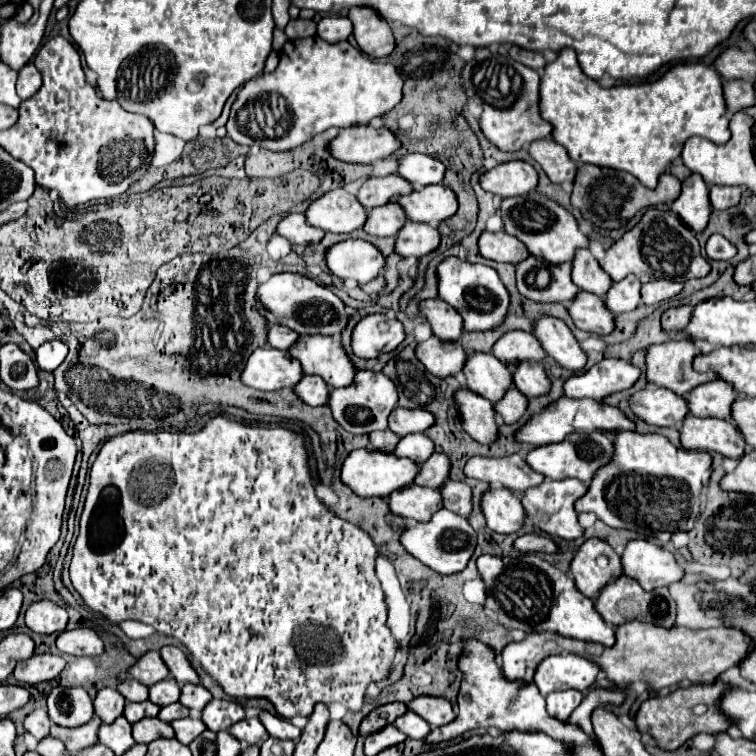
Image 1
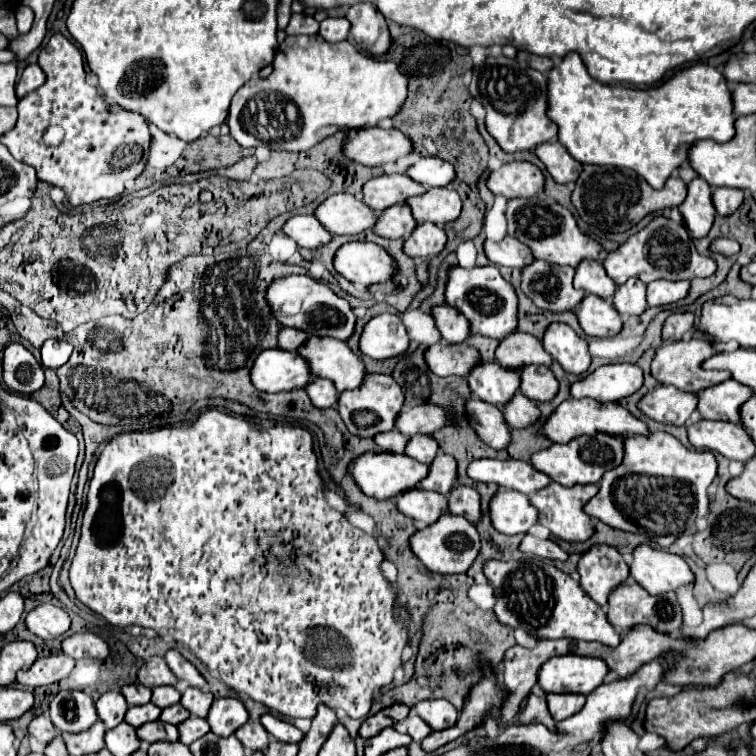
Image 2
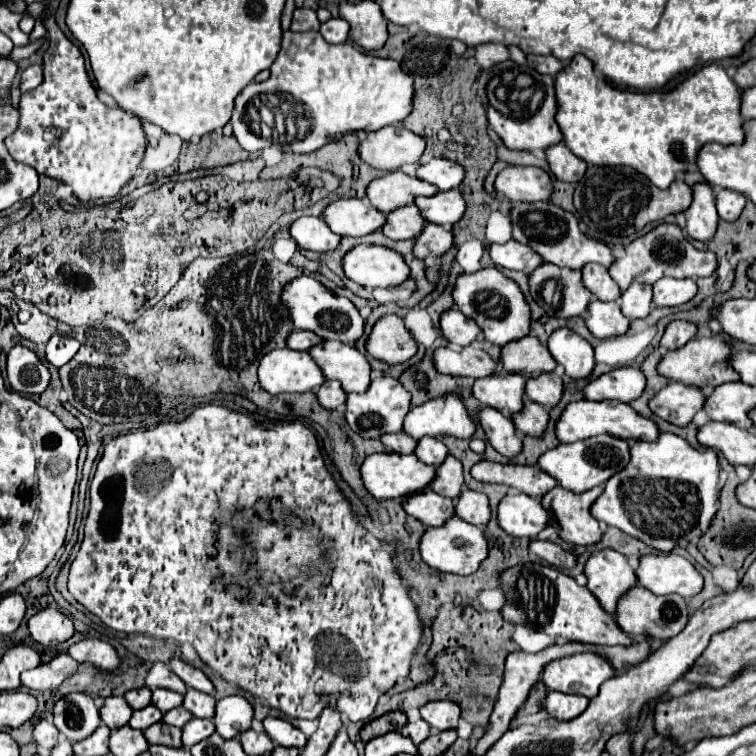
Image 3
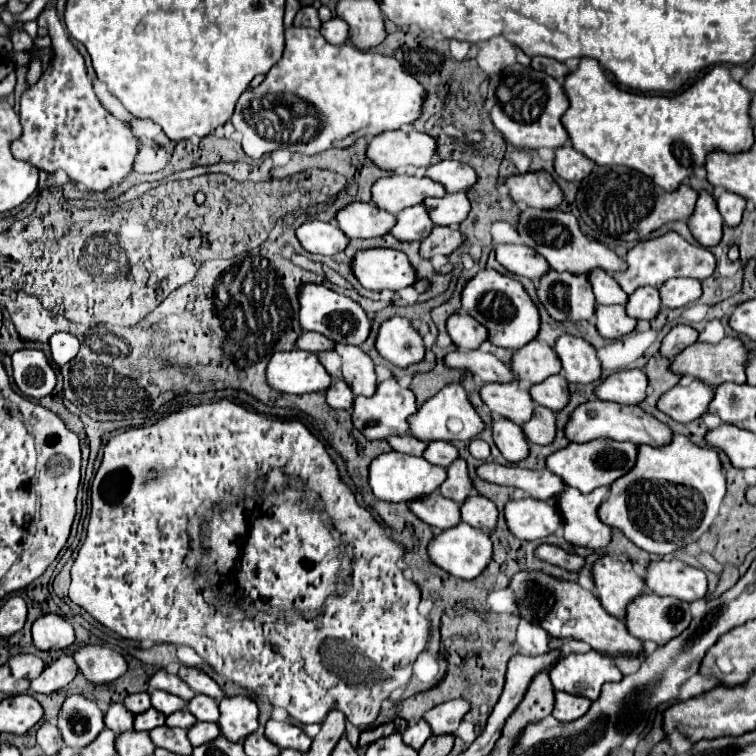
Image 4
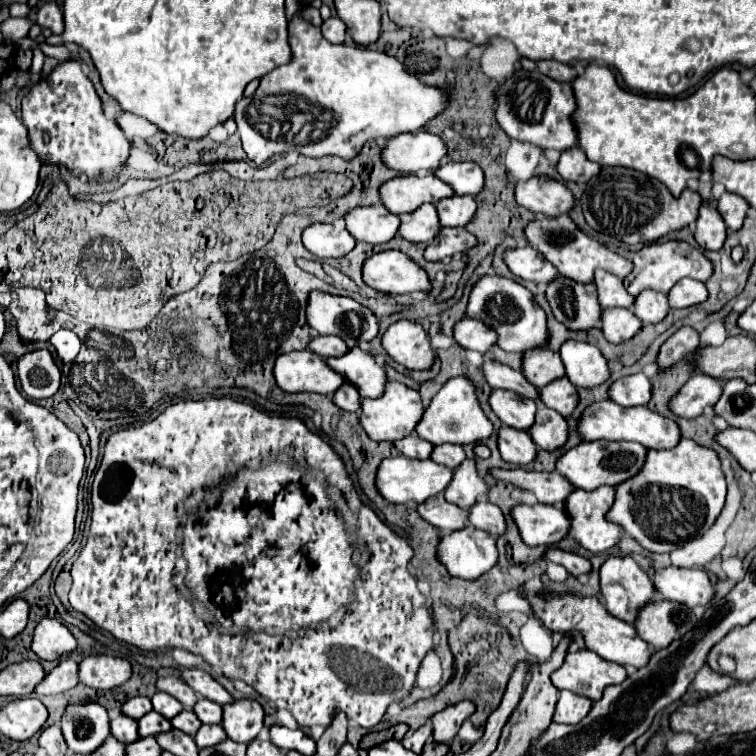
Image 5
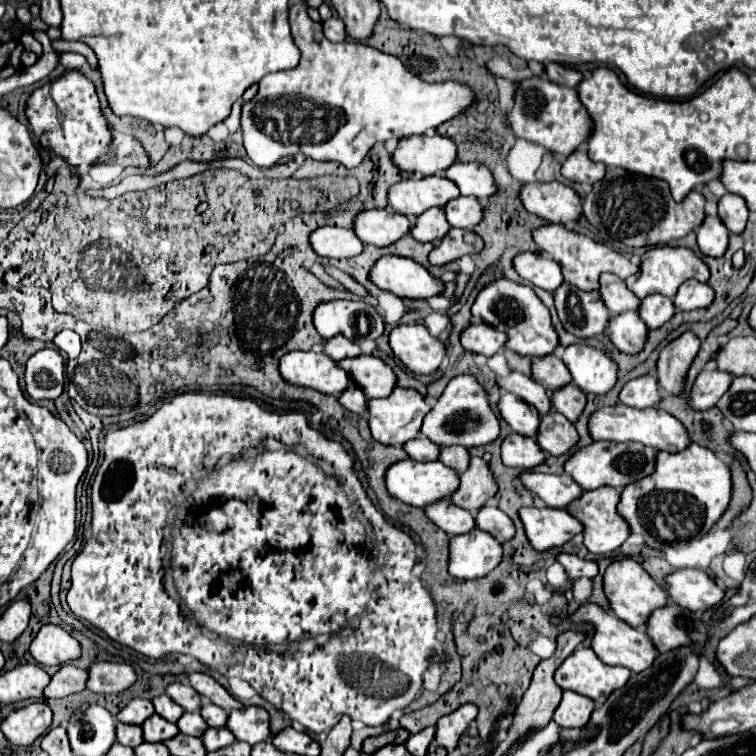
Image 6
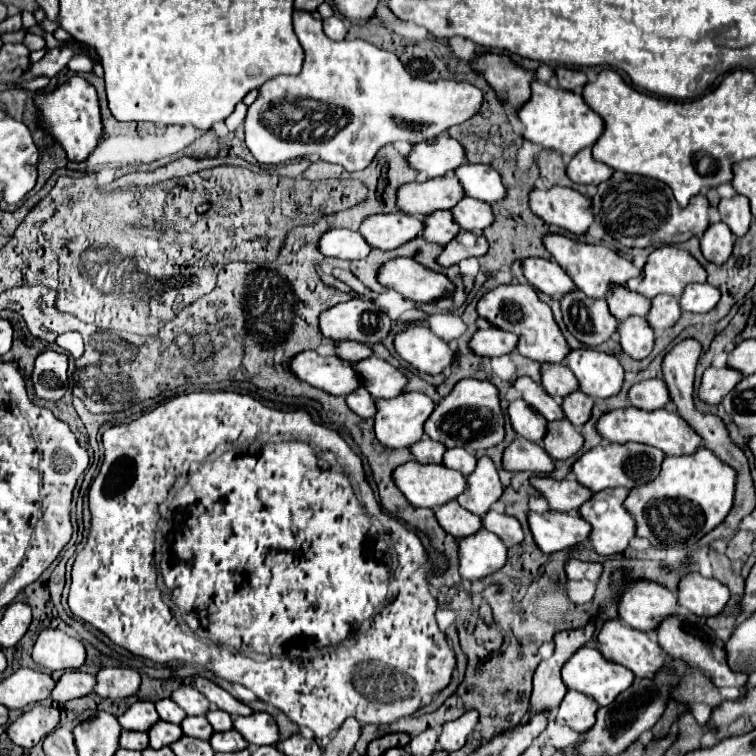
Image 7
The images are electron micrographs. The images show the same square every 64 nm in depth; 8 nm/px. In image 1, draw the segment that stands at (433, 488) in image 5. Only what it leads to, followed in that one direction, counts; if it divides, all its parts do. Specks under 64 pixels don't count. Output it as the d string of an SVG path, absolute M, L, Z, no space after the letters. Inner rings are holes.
M354 450L348 454L342 466L342 482L348 484L358 496L378 496L386 498L392 492L410 486L414 478L420 474L420 464L410 458L400 458L386 452L370 452L370 450Z

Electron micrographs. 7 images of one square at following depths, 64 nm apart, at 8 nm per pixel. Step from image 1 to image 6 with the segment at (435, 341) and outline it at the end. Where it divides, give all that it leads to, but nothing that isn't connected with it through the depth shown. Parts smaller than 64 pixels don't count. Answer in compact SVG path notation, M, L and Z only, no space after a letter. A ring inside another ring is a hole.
M510 372L510 376L498 378L498 384L502 390L508 390L508 392L516 394L518 398L522 398L524 402L532 404L540 412L540 416L552 412L552 400L550 400L548 390L544 390L530 376L520 374L520 372Z

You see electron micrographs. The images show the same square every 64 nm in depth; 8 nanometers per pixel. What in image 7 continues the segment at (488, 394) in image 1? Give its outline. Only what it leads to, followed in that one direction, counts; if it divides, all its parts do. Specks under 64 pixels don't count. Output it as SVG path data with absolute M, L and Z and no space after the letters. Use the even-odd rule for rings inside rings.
M514 400L508 406L508 416L512 422L512 428L526 440L540 444L546 436L546 424L548 420L544 420L544 416L540 416L534 408L528 406L528 402L524 400Z

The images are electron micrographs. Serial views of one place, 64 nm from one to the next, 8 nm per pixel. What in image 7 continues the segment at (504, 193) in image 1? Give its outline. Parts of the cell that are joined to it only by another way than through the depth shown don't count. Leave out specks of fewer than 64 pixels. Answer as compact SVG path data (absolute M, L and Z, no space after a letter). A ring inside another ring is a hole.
M560 186L550 190L536 188L536 192L532 192L532 212L538 212L548 224L564 228L576 236L584 236L594 222L592 200L572 188Z

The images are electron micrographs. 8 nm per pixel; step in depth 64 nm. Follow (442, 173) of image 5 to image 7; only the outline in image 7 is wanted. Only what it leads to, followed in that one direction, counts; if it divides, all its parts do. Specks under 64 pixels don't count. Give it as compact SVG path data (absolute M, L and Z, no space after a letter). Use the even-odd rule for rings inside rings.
M466 162L456 170L456 176L464 186L466 196L470 198L482 200L486 204L496 204L508 196L502 176L492 166Z

